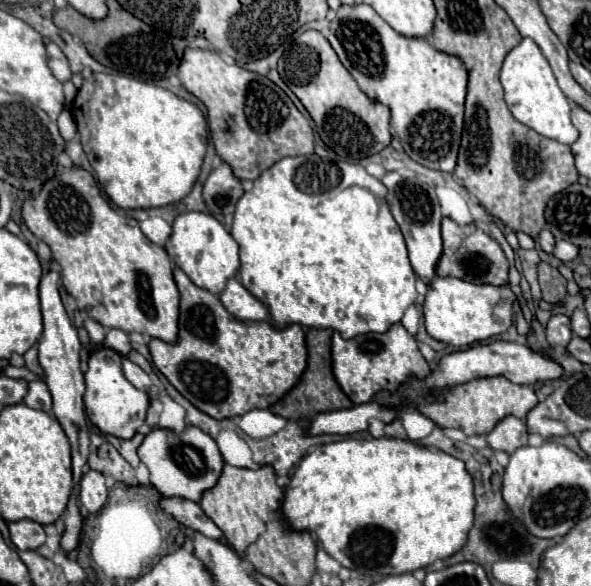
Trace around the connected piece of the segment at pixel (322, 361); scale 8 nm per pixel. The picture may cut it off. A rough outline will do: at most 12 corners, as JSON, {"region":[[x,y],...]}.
{"region":[[306,330],[308,366],[272,412],[286,420],[350,408],[332,374],[332,330]]}

